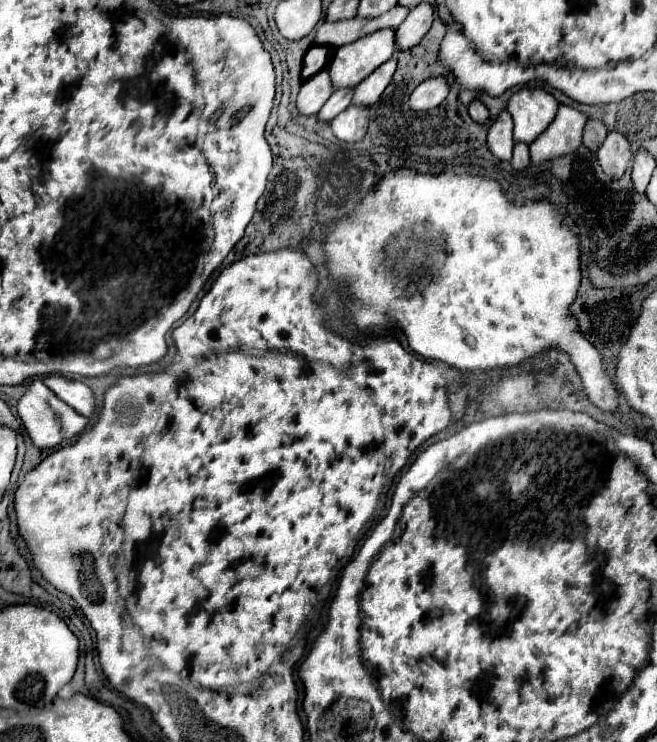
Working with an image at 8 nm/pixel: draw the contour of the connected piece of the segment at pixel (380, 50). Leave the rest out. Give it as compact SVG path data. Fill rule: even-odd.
M376 31L336 49L328 67L332 87L356 87L396 51L394 31Z

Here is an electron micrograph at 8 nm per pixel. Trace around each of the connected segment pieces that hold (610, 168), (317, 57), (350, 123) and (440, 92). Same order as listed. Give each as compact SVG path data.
M610 131L596 157L598 157L598 161L600 161L602 171L604 171L612 181L618 181L618 179L624 175L624 171L628 169L630 161L632 161L630 143L626 141L624 135L620 135L620 133L616 133L616 131Z
M318 45L310 47L308 53L306 53L306 57L304 57L302 79L308 79L308 77L316 75L318 71L326 69L326 65L328 65L328 61L330 61L330 57L332 57L332 51L334 51L334 49L330 49L330 47L318 47Z
M350 105L330 121L330 127L334 137L344 143L362 141L368 129L368 109L362 105Z
M432 77L422 81L410 95L408 105L412 111L430 111L438 107L448 95L448 79L446 77Z

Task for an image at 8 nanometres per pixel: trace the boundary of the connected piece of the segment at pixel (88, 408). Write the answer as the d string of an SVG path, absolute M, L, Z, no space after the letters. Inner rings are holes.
M48 375L42 381L48 389L52 389L56 393L58 399L68 403L80 415L90 417L94 413L94 393L82 381L74 381L74 379L62 377L62 375Z

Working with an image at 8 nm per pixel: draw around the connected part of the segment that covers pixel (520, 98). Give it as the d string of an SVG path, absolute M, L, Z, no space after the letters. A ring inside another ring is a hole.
M540 87L514 93L508 101L508 113L514 119L514 141L526 145L534 143L534 139L538 139L538 135L554 121L556 111L558 101Z

